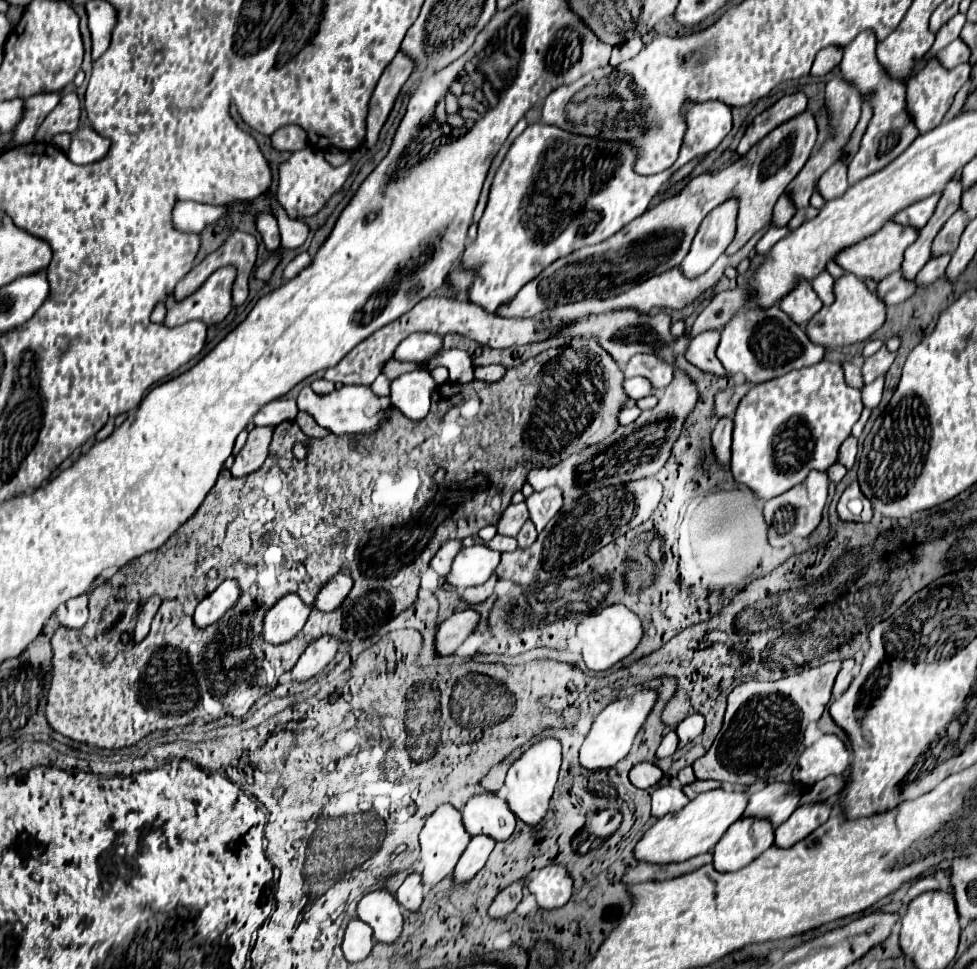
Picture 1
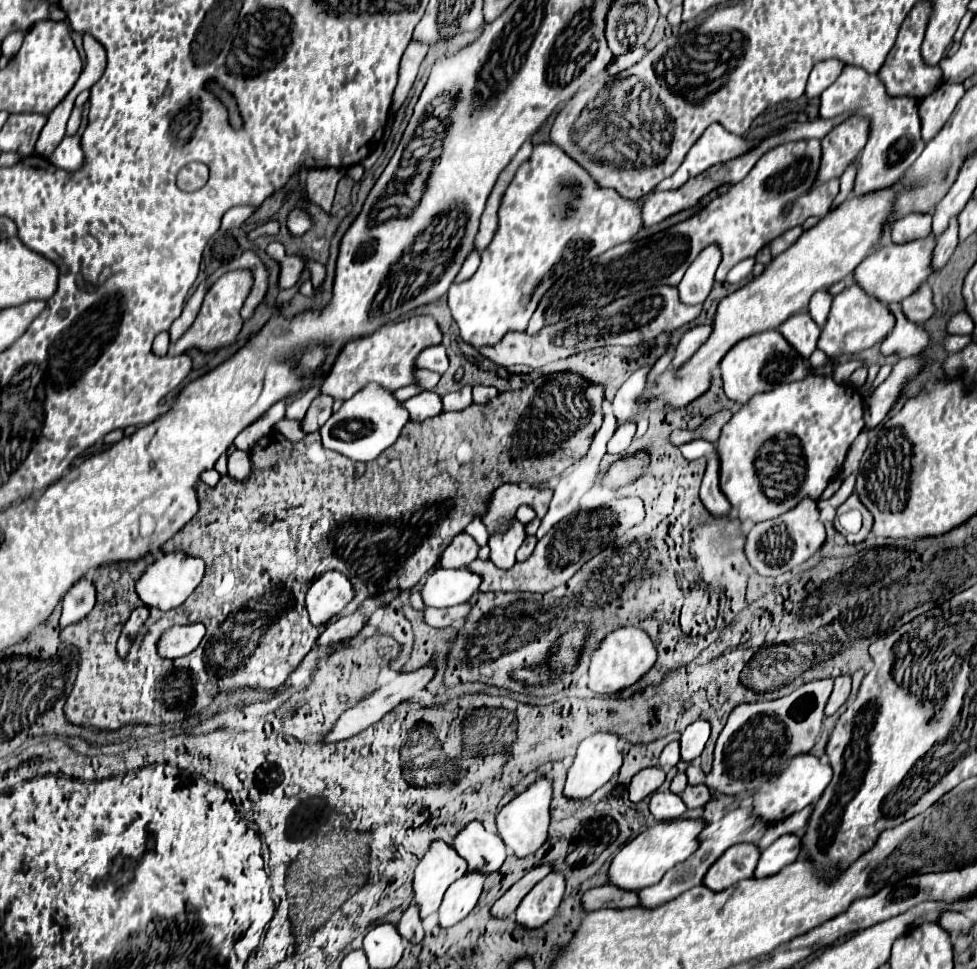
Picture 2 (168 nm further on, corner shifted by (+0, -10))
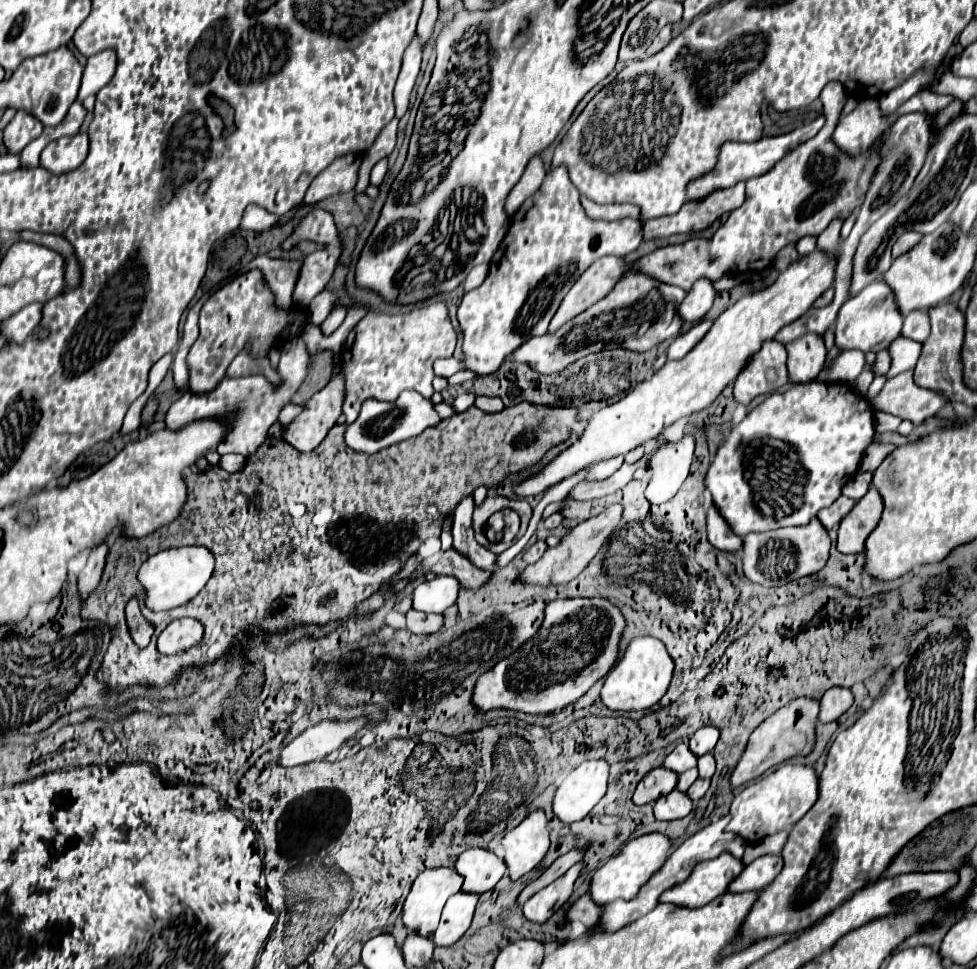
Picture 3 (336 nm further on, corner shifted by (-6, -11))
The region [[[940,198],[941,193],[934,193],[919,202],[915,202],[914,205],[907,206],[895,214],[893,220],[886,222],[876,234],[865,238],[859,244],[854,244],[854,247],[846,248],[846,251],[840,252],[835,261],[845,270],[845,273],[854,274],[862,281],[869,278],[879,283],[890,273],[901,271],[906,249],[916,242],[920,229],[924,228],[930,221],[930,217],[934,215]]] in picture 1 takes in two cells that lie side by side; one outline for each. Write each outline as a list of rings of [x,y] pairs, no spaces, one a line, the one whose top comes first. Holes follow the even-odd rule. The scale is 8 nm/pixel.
[[[934,193],[931,196],[915,202],[914,205],[907,206],[901,212],[894,215],[893,221],[901,226],[911,226],[920,231],[930,221],[934,215],[941,193]]]
[[[893,220],[886,222],[884,227],[876,234],[865,238],[854,247],[846,248],[846,251],[840,252],[835,261],[845,270],[845,273],[854,274],[856,278],[862,281],[874,280],[879,283],[887,278],[890,273],[901,271],[906,249],[916,242],[919,230],[911,226],[901,226]]]

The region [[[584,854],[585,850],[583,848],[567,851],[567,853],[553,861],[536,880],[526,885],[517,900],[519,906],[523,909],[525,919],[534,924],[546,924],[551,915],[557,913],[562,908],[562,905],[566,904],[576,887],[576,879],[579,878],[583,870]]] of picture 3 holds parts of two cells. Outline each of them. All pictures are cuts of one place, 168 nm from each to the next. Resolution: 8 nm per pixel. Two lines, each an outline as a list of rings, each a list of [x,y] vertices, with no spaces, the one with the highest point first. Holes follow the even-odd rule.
[[[583,848],[571,849],[567,851],[564,855],[561,855],[552,862],[552,864],[542,872],[542,875],[538,876],[536,880],[531,881],[530,884],[526,885],[525,889],[520,893],[518,897],[518,904],[521,906],[530,899],[537,891],[540,891],[542,888],[547,887],[549,883],[553,883],[555,879],[564,875],[570,867],[573,867],[574,864],[579,863],[580,860],[583,860],[585,850]]]
[[[583,860],[570,867],[564,875],[549,883],[547,887],[537,891],[530,899],[521,905],[525,919],[534,924],[546,924],[551,915],[557,913],[566,904],[573,889],[576,887],[576,879],[583,870]]]

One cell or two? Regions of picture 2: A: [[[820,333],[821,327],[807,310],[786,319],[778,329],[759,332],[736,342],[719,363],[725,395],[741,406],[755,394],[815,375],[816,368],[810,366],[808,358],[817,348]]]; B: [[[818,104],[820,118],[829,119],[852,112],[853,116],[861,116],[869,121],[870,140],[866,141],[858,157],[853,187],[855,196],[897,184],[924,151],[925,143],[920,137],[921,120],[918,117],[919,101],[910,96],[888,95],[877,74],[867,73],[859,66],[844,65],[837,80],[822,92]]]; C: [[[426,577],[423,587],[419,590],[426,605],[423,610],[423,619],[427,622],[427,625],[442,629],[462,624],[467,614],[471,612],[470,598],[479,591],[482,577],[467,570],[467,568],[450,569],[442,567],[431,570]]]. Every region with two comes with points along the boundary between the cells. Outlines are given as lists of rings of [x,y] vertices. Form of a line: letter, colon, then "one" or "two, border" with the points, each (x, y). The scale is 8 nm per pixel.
A: two, border (777, 329), (791, 345), (807, 359)
B: one
C: two, border (469, 601), (447, 607), (426, 607)

